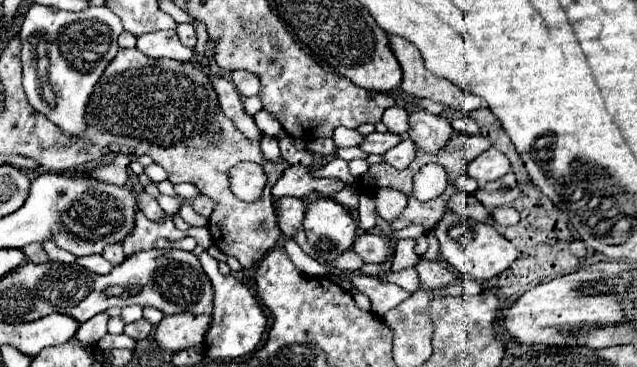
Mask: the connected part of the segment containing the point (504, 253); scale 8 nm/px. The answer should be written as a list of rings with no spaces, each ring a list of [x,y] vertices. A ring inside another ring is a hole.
[[[446,213],[442,217],[442,221],[436,225],[434,233],[440,241],[442,259],[452,269],[456,269],[464,275],[470,275],[478,281],[492,279],[492,277],[500,275],[516,259],[514,245],[504,235],[500,235],[492,225],[484,225],[484,223],[478,223],[478,221],[472,221],[472,219],[464,219],[456,213]]]

